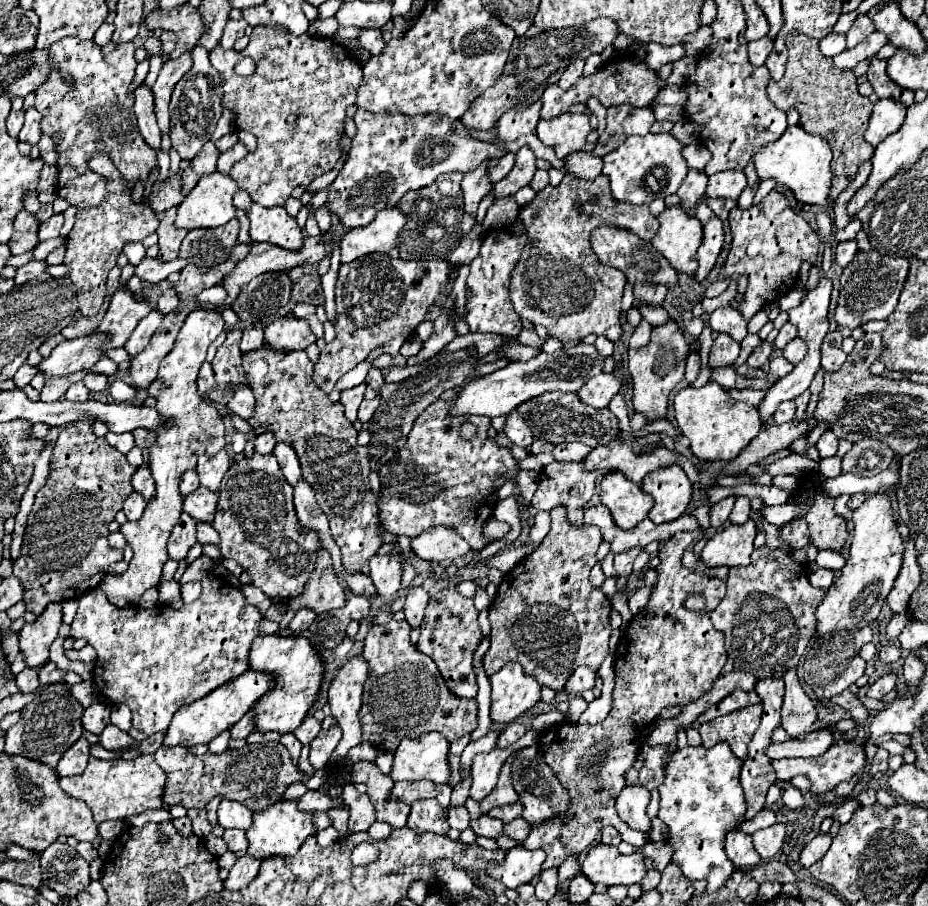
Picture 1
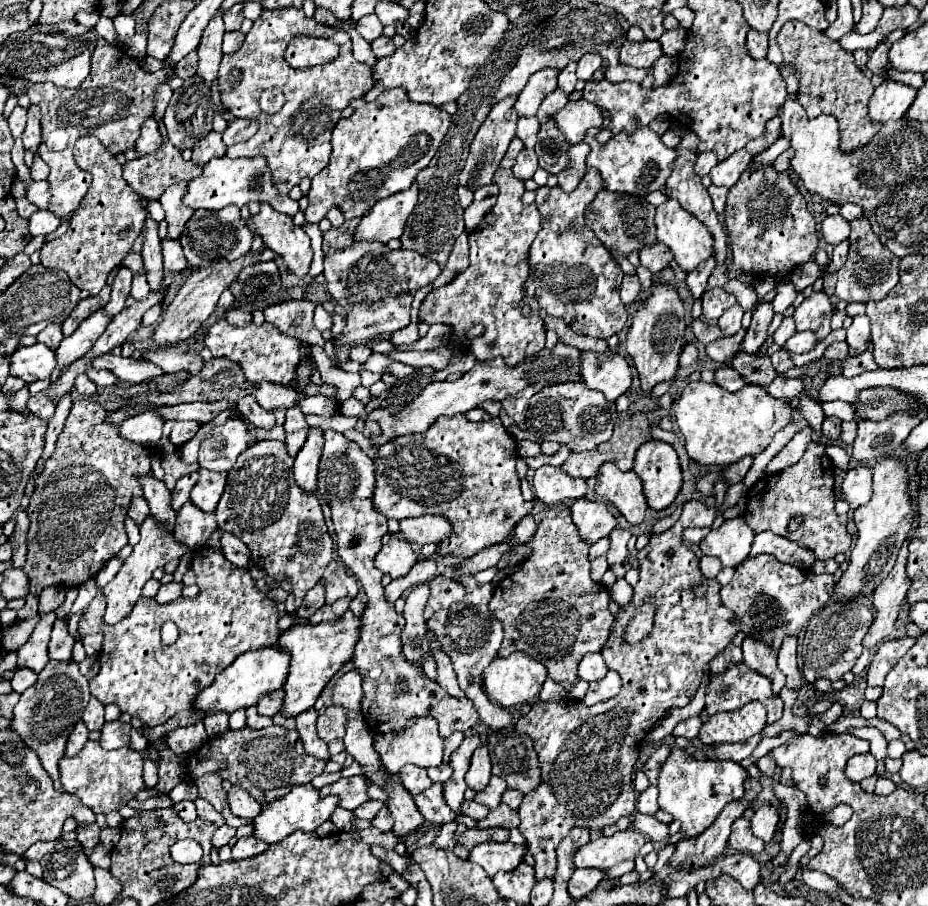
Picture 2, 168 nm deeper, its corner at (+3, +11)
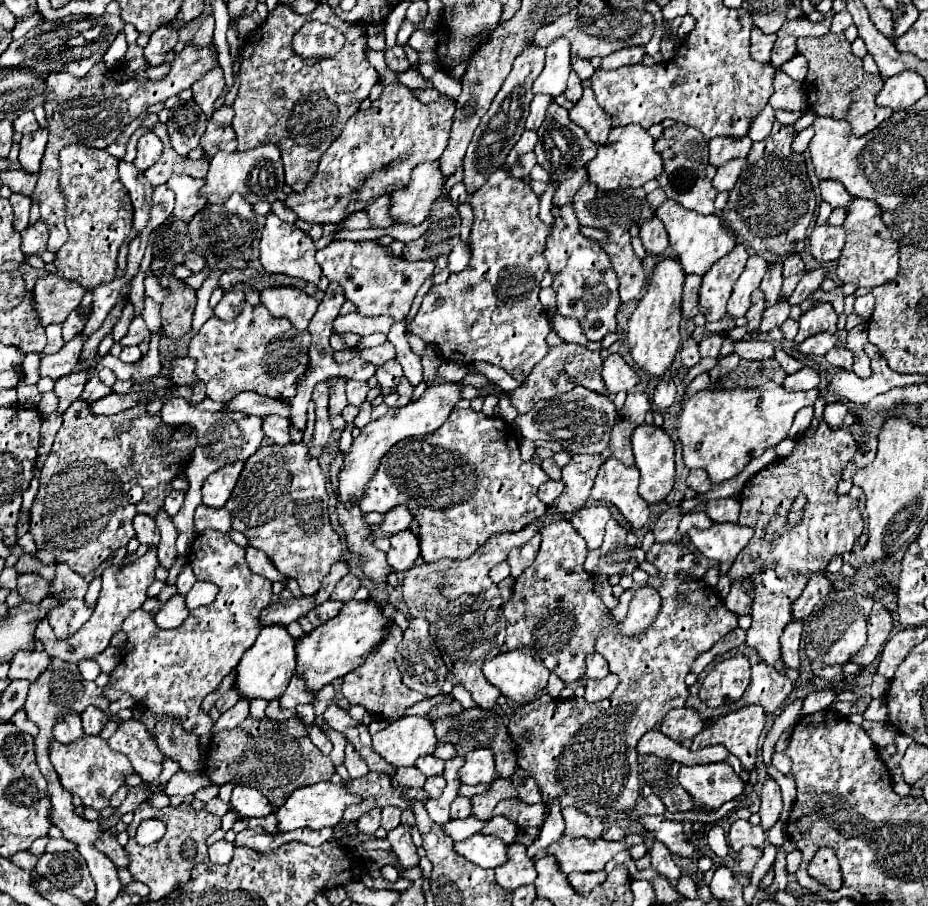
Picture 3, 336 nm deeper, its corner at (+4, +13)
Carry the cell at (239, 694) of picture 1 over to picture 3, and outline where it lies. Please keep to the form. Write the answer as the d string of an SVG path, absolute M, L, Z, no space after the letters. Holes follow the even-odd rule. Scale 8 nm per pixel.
M264 626L250 650L244 652L236 666L236 682L234 690L242 696L242 700L254 700L254 698L264 698L264 700L274 700L278 698L290 678L294 676L294 666L296 666L296 652L294 652L294 638L286 632L286 626Z

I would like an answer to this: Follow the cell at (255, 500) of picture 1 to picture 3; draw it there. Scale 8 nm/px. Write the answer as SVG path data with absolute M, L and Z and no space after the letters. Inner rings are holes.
M304 442L288 446L260 446L252 454L224 506L232 514L232 528L242 532L250 546L266 552L276 570L294 578L304 596L314 596L330 566L342 556L340 536L328 520L326 476L316 460L308 458Z

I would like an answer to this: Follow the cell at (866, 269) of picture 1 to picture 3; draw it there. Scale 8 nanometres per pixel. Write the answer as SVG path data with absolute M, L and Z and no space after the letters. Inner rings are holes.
M854 198L846 210L844 230L846 230L846 246L838 258L838 280L842 284L854 284L856 288L866 286L874 288L884 282L892 282L898 274L898 244L892 240L888 228L880 220L880 208L872 200Z

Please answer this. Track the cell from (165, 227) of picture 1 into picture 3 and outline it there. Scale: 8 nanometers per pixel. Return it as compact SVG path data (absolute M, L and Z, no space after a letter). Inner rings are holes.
M178 174L178 176L172 176L166 182L166 186L176 194L176 206L172 212L176 220L188 222L206 204L206 200L198 196L198 190L204 186L204 182L198 178Z

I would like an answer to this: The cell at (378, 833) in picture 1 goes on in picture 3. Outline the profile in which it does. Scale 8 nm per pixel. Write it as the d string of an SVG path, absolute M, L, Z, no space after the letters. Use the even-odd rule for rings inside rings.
M396 806L382 808L382 828L392 830L398 824L400 824L400 808L396 808Z

